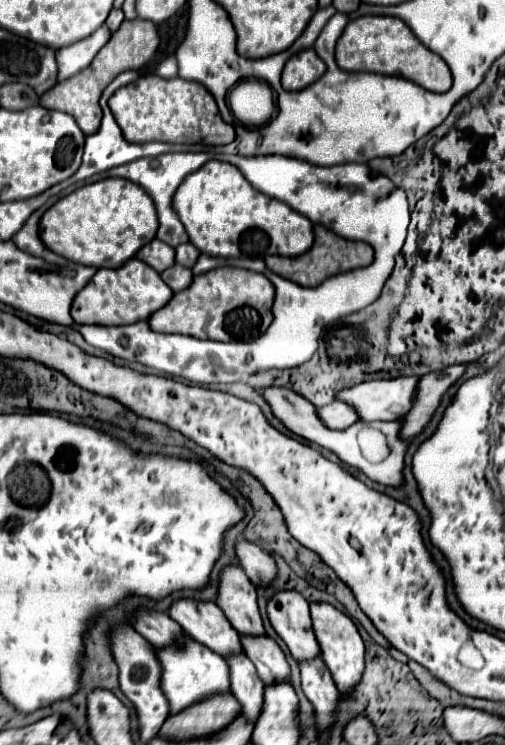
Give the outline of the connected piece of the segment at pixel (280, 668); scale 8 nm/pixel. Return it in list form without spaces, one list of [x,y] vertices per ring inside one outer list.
[[[241,635],[241,647],[243,653],[247,653],[247,657],[257,667],[257,673],[265,685],[289,679],[289,665],[285,661],[285,655],[271,637]]]

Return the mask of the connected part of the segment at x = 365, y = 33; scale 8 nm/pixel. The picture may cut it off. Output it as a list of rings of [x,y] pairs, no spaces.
[[[363,15],[351,21],[337,41],[337,65],[343,71],[399,75],[433,93],[445,93],[453,81],[447,63],[437,53],[429,51],[415,35],[411,35],[411,29],[397,17]]]

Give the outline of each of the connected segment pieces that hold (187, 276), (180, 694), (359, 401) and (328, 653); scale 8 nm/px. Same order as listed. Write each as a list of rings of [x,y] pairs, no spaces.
[[[173,265],[173,267],[165,269],[165,271],[161,273],[161,277],[163,277],[163,281],[177,293],[177,291],[183,291],[183,289],[187,289],[187,287],[191,285],[191,281],[193,281],[193,271],[187,269],[187,267],[183,267],[183,265]]]
[[[187,637],[187,647],[163,647],[163,651],[159,651],[159,647],[155,647],[159,665],[163,667],[163,679],[161,679],[161,687],[163,687],[163,695],[169,703],[169,711],[171,713],[179,713],[181,709],[213,695],[213,693],[227,693],[229,691],[229,669],[225,659],[211,651],[209,647],[203,647],[199,641]]]
[[[419,377],[373,379],[339,391],[337,401],[353,407],[359,421],[397,421],[411,409],[417,381]]]
[[[309,603],[309,613],[311,613],[317,643],[321,647],[321,657],[327,663],[339,693],[347,695],[347,693],[351,693],[355,689],[355,685],[359,683],[359,679],[363,675],[363,667],[365,667],[363,639],[361,639],[361,635],[357,631],[355,623],[345,613],[335,609],[331,603]]]

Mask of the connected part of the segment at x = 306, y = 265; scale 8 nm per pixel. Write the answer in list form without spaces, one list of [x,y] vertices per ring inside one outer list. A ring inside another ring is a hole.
[[[315,225],[315,243],[307,253],[303,253],[299,257],[273,255],[273,257],[267,257],[265,263],[271,271],[275,271],[281,277],[287,277],[293,283],[299,283],[303,287],[317,287],[327,277],[337,275],[341,269],[351,271],[351,269],[367,267],[369,263],[373,263],[373,249],[371,249],[371,245],[367,245],[363,241],[347,241],[323,225]]]

